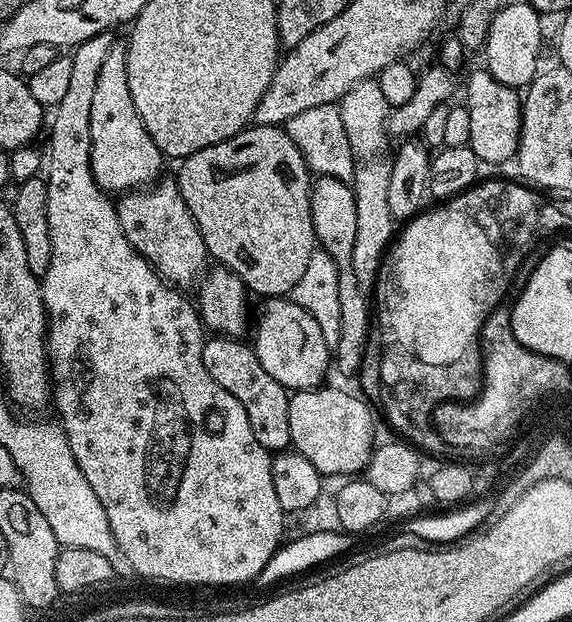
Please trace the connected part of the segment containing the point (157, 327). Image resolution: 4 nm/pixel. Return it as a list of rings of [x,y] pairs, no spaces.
[[[112,31],[106,33],[98,33],[98,37],[90,37],[90,41],[82,41],[82,45],[78,45],[71,52],[72,72],[70,76],[70,86],[66,94],[62,96],[62,101],[54,108],[53,117],[50,119],[48,131],[48,155],[46,151],[46,182],[48,184],[48,192],[46,193],[46,217],[50,221],[50,245],[52,252],[50,253],[50,269],[46,269],[46,273],[42,276],[40,288],[42,289],[42,297],[44,298],[44,307],[48,310],[48,361],[50,364],[50,383],[54,388],[54,407],[56,403],[56,411],[58,422],[64,428],[66,437],[70,441],[70,449],[74,453],[74,461],[78,461],[78,469],[82,469],[82,473],[86,477],[86,481],[90,481],[90,489],[94,489],[94,493],[98,493],[98,501],[102,501],[102,509],[106,509],[106,521],[110,521],[110,529],[114,541],[118,545],[118,549],[122,549],[122,553],[126,557],[126,561],[130,561],[133,572],[138,576],[145,575],[148,579],[161,579],[164,583],[197,583],[200,587],[220,587],[223,583],[244,583],[247,579],[255,580],[264,565],[270,561],[278,547],[281,546],[284,535],[284,519],[286,513],[278,505],[278,496],[274,494],[274,477],[272,476],[272,455],[262,445],[258,445],[258,440],[254,438],[254,432],[250,429],[250,417],[246,417],[246,409],[242,409],[242,405],[238,405],[238,401],[230,393],[226,393],[226,389],[222,389],[222,385],[218,385],[218,381],[214,381],[214,377],[210,377],[210,373],[206,373],[206,365],[202,365],[202,349],[204,348],[204,340],[206,338],[206,328],[200,318],[199,310],[187,299],[187,294],[181,293],[171,283],[167,283],[159,273],[143,259],[141,255],[134,249],[134,245],[130,245],[130,241],[126,241],[126,233],[122,233],[122,225],[118,225],[118,213],[116,212],[115,202],[102,190],[94,181],[94,173],[90,165],[90,104],[94,102],[94,92],[98,86],[98,73],[102,69],[102,61],[106,61],[106,53],[110,53],[114,42]]]

